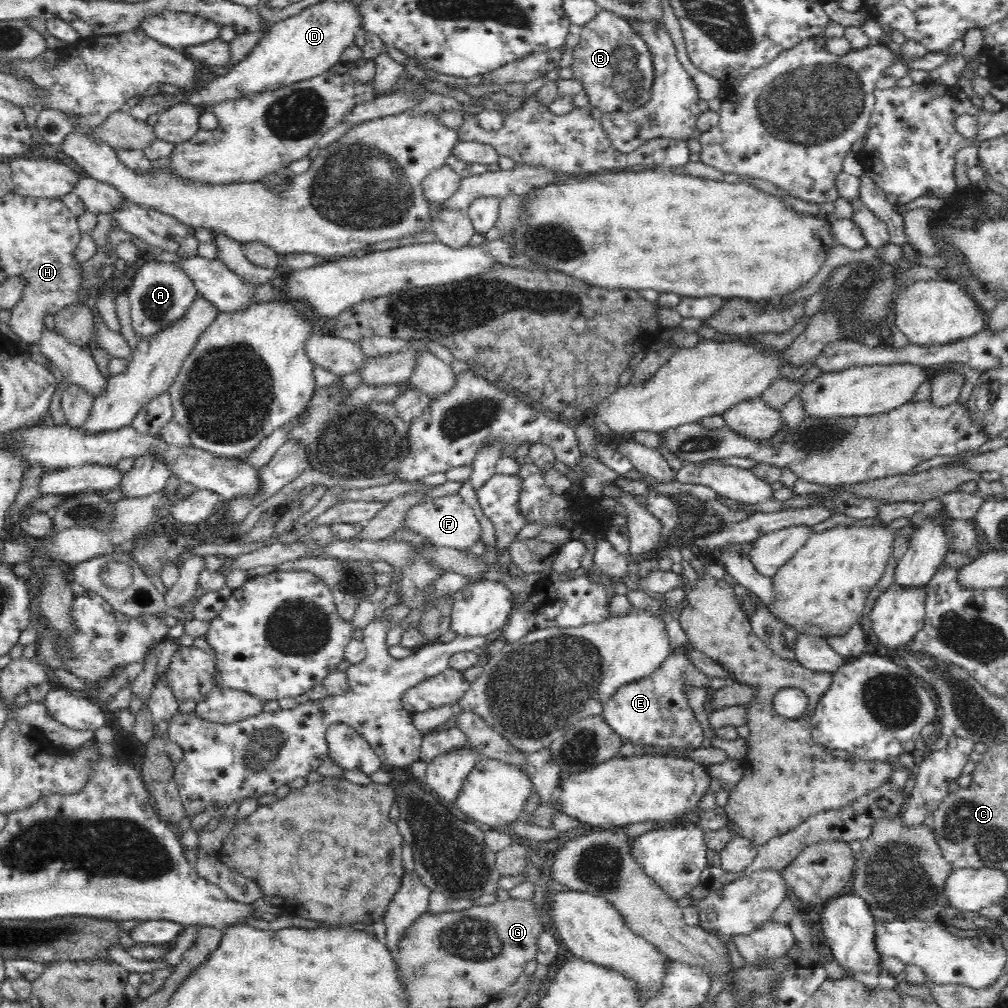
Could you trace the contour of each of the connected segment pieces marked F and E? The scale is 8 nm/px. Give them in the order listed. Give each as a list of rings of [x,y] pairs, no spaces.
[[[460,494],[436,496],[410,507],[402,522],[412,533],[426,537],[432,546],[452,547],[464,551],[480,540],[480,522],[474,515],[474,509],[464,501]]]
[[[688,641],[680,644],[680,647],[672,650],[670,656],[650,676],[620,687],[607,700],[602,714],[604,720],[624,742],[629,740],[640,747],[662,746],[664,750],[667,747],[673,749],[700,747],[705,738],[704,732],[688,703],[686,688],[690,686],[706,690],[710,687],[710,678],[691,663],[687,657],[688,647],[690,647]]]

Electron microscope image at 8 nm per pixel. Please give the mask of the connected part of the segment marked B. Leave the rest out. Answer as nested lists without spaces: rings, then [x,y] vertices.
[[[600,10],[583,26],[581,38],[573,48],[574,78],[582,81],[590,104],[603,113],[628,113],[651,99],[655,76],[652,53],[643,37],[616,13]]]

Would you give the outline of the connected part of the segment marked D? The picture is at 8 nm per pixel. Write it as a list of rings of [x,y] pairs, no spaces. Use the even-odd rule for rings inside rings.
[[[350,1],[318,2],[274,23],[244,60],[237,62],[225,75],[210,79],[204,87],[187,92],[180,102],[207,109],[225,100],[274,91],[278,86],[299,83],[330,71],[336,63],[341,62],[340,55],[354,42],[354,37],[362,29],[360,7],[360,3],[353,4]]]

